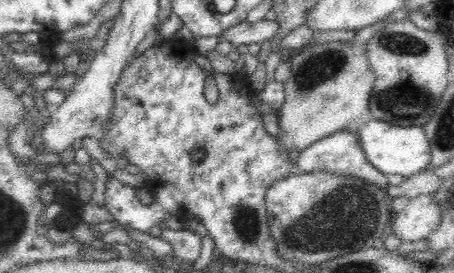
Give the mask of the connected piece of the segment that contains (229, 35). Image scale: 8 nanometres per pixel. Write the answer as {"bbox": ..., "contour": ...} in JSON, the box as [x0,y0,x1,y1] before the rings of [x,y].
{"bbox":[217,18,279,50],"contour":[[[265,18],[256,24],[240,22],[240,24],[224,30],[217,38],[218,42],[228,42],[228,44],[232,44],[233,49],[237,50],[244,49],[253,42],[261,44],[264,40],[272,38],[277,32],[279,32],[279,24]]]}

